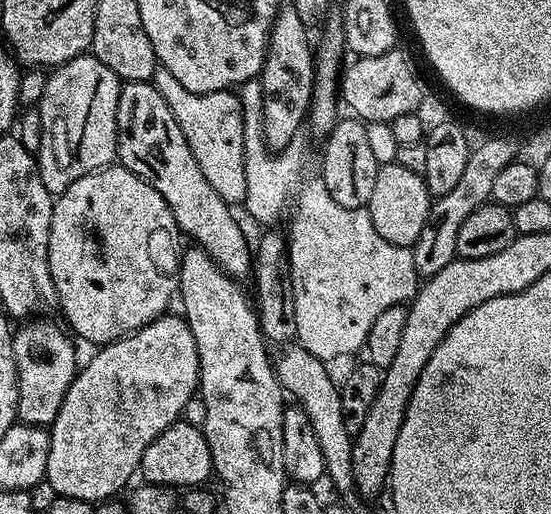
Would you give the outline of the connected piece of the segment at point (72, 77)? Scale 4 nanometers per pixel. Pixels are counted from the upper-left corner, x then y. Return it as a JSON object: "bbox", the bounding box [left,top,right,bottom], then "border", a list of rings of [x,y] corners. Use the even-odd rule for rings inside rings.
{"bbox":[37,54,121,194],"border":[[[84,54],[60,64],[47,77],[45,94],[39,99],[41,146],[37,153],[41,182],[53,194],[65,191],[77,178],[110,168],[116,163],[117,102],[121,81],[105,62]]]}

